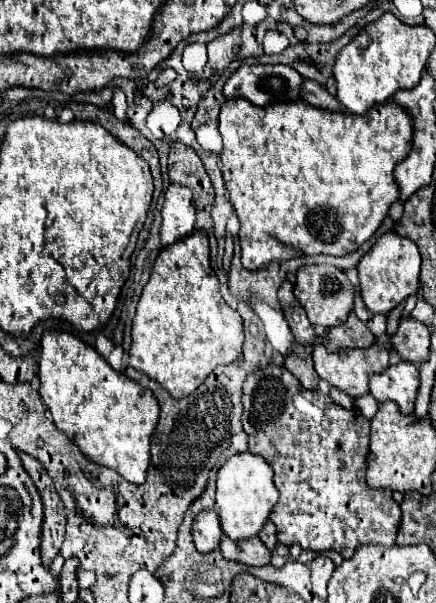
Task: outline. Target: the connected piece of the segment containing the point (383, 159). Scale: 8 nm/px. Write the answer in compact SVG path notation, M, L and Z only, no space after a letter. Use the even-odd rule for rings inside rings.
M232 98L220 110L218 130L224 144L220 154L222 174L240 220L242 264L252 272L274 260L284 262L304 254L344 256L358 250L378 230L390 204L398 200L392 172L412 146L410 116L406 110L394 106L394 102L374 106L366 116L354 116L326 112L304 100L260 108L248 100Z

